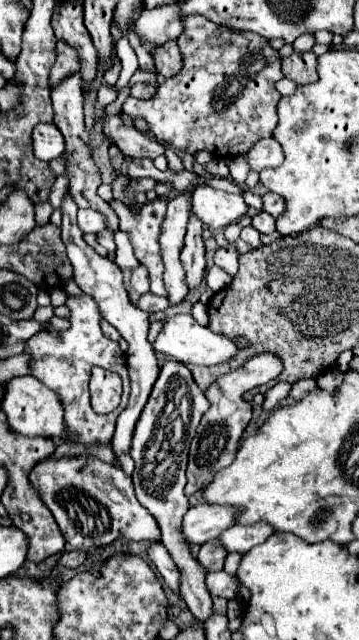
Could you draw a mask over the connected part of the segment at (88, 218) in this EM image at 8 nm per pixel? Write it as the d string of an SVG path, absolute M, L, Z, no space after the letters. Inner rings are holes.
M79 209L77 223L83 233L101 233L105 229L105 215L93 209Z

